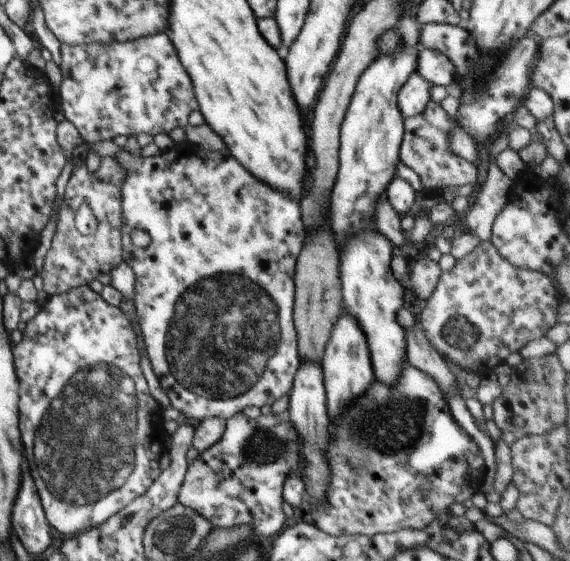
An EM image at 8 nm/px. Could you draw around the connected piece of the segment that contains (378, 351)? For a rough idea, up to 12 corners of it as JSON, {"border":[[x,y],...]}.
{"border":[[378,232],[340,254],[344,310],[368,340],[375,380],[407,356],[404,289]]}

